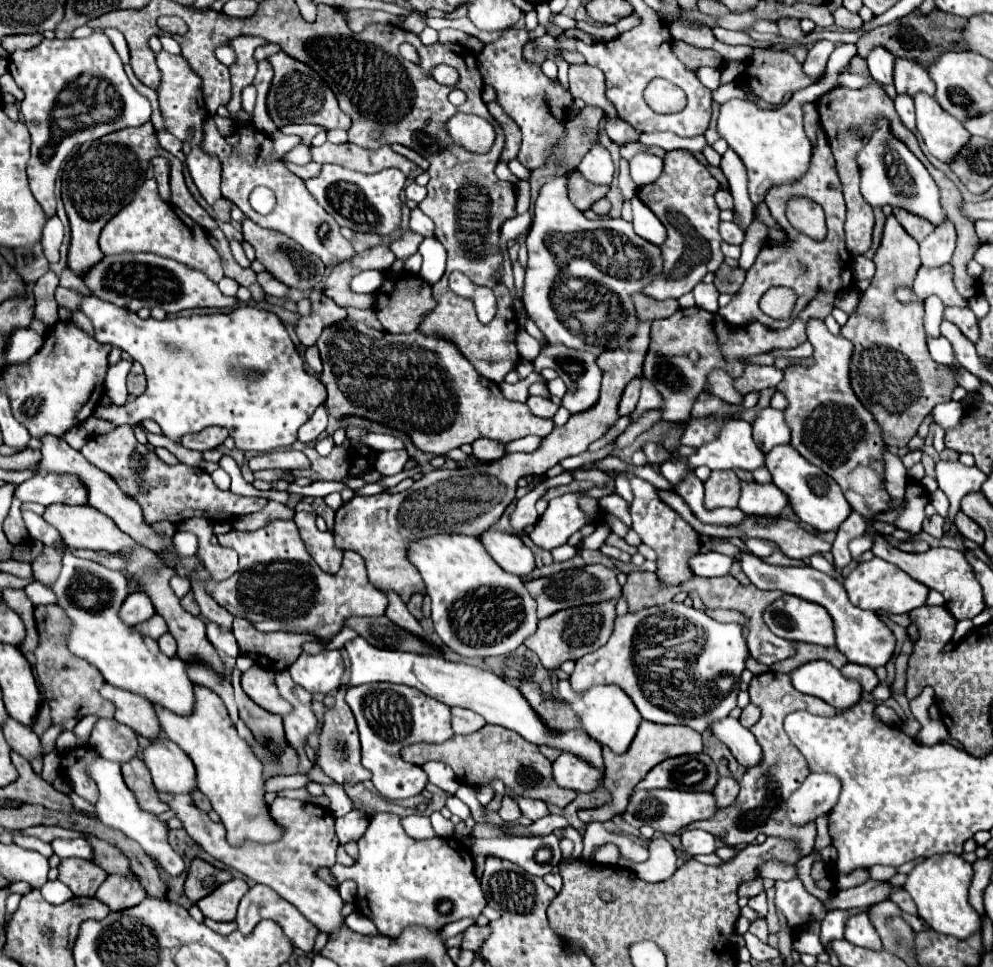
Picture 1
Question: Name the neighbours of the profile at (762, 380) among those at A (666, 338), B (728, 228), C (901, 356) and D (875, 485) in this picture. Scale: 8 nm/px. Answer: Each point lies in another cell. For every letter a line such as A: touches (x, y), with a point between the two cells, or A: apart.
A: touches (740, 373)
B: apart
C: apart
D: touches (783, 376)

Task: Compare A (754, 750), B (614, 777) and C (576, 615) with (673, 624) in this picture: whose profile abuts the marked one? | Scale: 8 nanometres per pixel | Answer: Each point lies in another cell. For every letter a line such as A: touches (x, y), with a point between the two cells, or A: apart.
A: touches (717, 720)
B: touches (672, 724)
C: touches (602, 645)

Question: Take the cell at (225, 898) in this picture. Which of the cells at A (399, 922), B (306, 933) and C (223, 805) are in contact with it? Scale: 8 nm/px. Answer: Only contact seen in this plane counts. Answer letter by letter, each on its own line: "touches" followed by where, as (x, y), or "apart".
A: apart
B: touches (239, 902)
C: apart

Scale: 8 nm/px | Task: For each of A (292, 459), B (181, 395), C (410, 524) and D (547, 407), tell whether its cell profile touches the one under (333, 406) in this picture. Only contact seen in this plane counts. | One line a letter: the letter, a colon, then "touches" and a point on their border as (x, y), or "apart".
A: apart
B: touches (324, 388)
C: touches (548, 433)
D: touches (535, 414)

